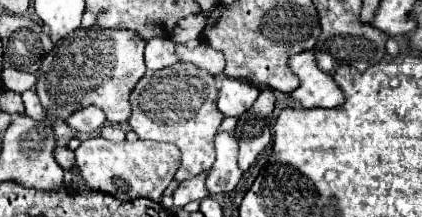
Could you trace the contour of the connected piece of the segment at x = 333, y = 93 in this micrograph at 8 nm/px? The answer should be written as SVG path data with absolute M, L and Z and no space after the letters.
M301 52L289 58L289 68L299 78L299 88L289 96L299 102L303 108L333 108L343 104L343 92L331 78L331 74L323 74L311 52Z

